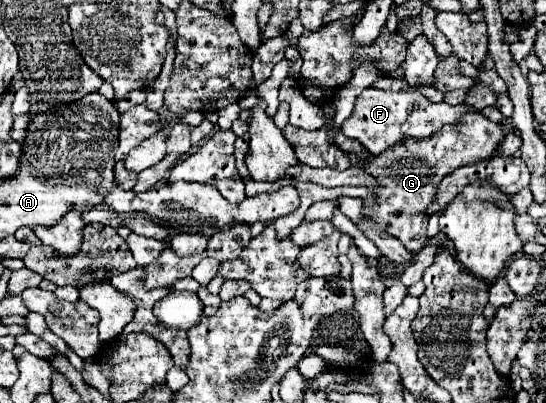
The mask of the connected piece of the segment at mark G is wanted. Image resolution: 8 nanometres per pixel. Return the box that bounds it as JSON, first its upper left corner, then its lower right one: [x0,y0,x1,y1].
[350,113,504,251]

